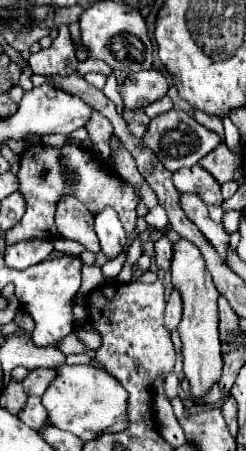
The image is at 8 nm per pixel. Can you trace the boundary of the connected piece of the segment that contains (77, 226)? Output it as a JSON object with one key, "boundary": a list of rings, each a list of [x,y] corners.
{"boundary":[[[63,198],[57,204],[55,224],[63,238],[83,244],[85,250],[99,252],[99,240],[93,230],[93,216],[77,198]]]}

